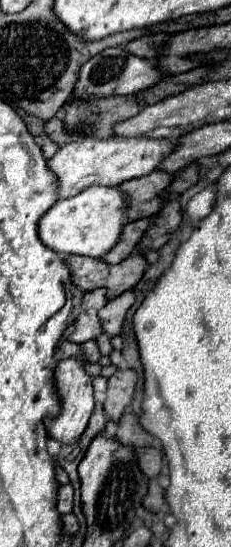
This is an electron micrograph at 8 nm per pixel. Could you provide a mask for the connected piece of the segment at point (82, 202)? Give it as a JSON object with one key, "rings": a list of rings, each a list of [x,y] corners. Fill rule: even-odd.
{"rings":[[[95,185],[85,189],[77,197],[59,199],[59,203],[55,203],[51,211],[47,211],[41,217],[39,235],[41,235],[41,241],[57,253],[103,257],[119,243],[125,227],[125,219],[127,219],[125,195],[117,191],[117,187]]]}

